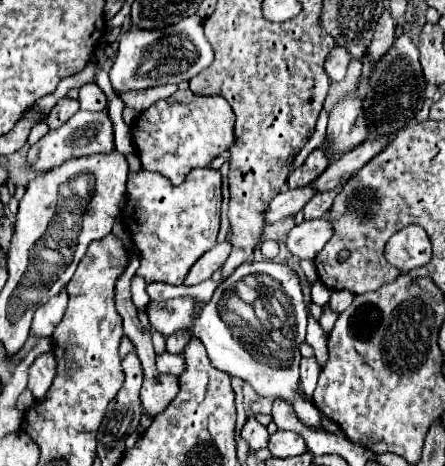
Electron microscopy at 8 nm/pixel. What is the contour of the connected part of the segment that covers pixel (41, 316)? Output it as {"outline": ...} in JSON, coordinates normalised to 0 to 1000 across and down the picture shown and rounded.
{"outline":[[[139,620],[130,637],[117,637],[117,646],[108,646],[81,663],[67,719],[112,723],[117,710],[126,706],[126,697],[135,693],[135,685],[144,680],[148,659],[153,659],[153,633],[148,633],[148,620]]]}

